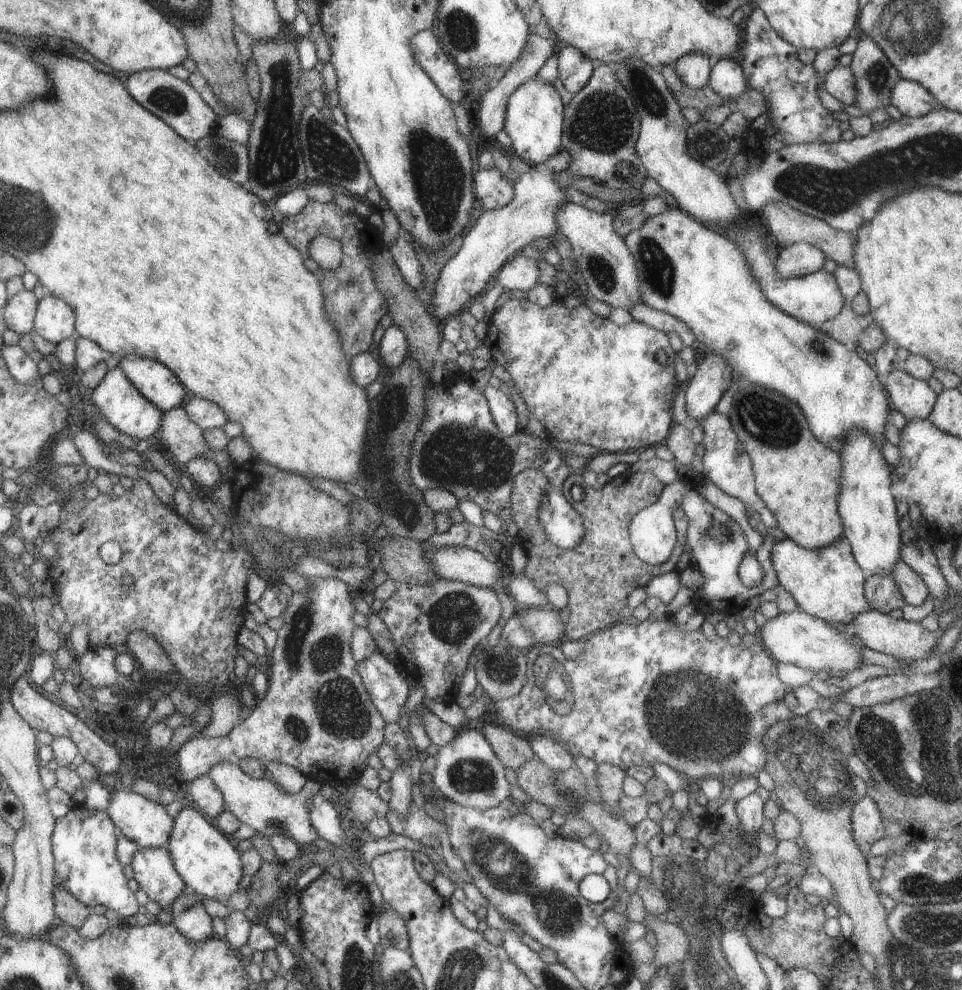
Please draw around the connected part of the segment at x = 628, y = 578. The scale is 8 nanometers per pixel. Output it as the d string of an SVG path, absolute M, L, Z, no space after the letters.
M525 469L514 476L510 509L517 527L515 540L526 554L522 572L543 594L549 583L560 584L566 590L569 616L564 625L563 638L573 639L575 642L577 639L585 640L594 632L615 624L620 611L626 605L627 595L634 588L644 588L653 577L676 570L675 563L681 554L681 542L686 546L688 522L683 511L675 509L672 512L677 542L673 545L671 558L665 559L661 564L650 565L635 556L628 526L636 512L658 499L664 487L659 480L649 473L632 473L627 470L622 475L610 478L601 489L595 489L595 492L591 488L585 488L584 498L579 501L573 501L569 493L574 484L581 486L578 471L567 475L561 483L562 495L580 516L584 528L581 542L573 549L561 549L550 543L537 522L538 504L547 486L546 476L541 471Z

